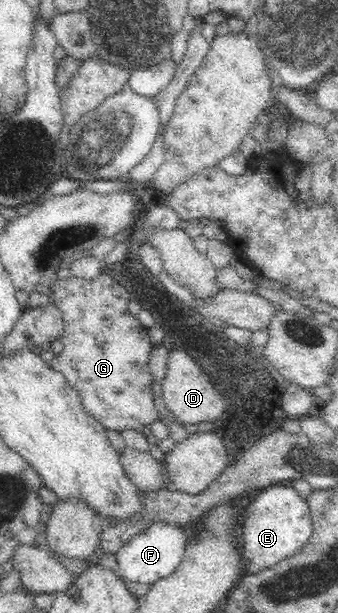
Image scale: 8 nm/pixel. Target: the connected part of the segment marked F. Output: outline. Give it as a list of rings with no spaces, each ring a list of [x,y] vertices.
[[[151,523],[147,525],[143,531],[139,531],[135,537],[131,537],[129,543],[125,543],[116,553],[116,560],[119,563],[118,577],[122,577],[125,581],[131,581],[133,585],[141,583],[149,587],[171,575],[173,571],[179,567],[183,561],[186,552],[187,536],[185,531],[179,525],[171,525],[170,523]]]

